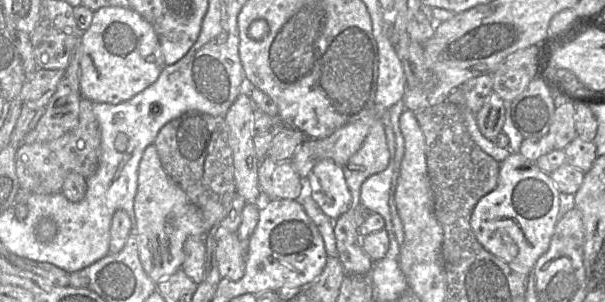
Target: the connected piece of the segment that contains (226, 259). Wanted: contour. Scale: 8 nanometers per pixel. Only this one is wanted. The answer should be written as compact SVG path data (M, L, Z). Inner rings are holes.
M237 233L220 234L216 242L215 256L221 278L238 281L244 276L246 254Z

